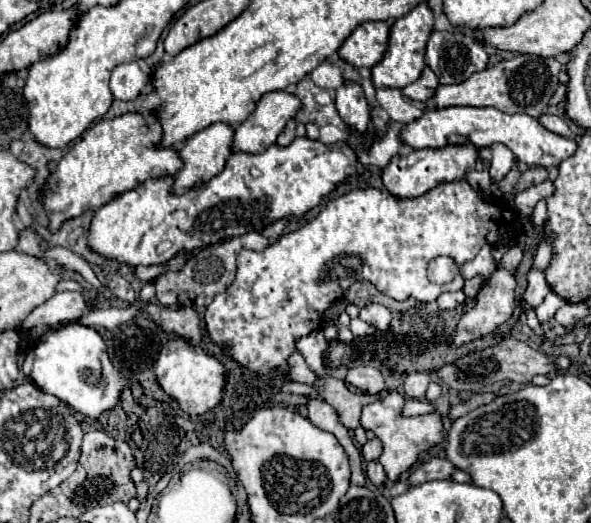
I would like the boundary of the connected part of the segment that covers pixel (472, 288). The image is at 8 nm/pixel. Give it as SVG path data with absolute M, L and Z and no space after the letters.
M477 275L476 277L466 280L464 287L463 287L463 292L465 295L469 298L475 298L477 294L479 293L482 285L483 285L484 279L482 276Z

